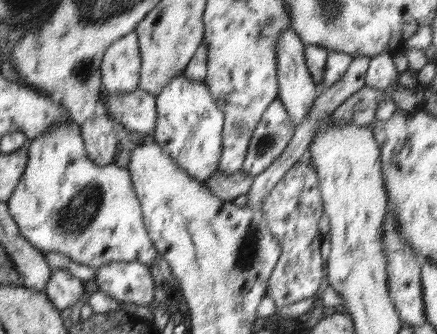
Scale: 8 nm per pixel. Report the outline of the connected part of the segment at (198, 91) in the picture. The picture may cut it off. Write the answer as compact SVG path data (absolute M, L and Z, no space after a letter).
M184 71L173 77L156 97L156 125L151 132L153 142L195 180L205 183L218 171L223 125L224 114L214 103L205 80L191 81Z

